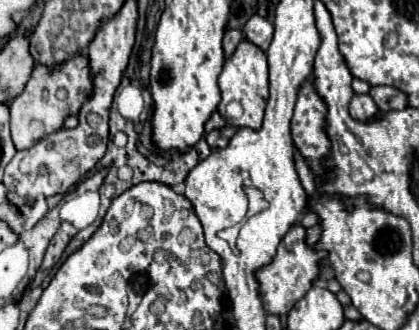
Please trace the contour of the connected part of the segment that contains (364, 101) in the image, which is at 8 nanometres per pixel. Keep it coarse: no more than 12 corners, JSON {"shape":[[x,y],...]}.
{"shape":[[354,95],[348,111],[366,123],[378,113],[370,95]]}

